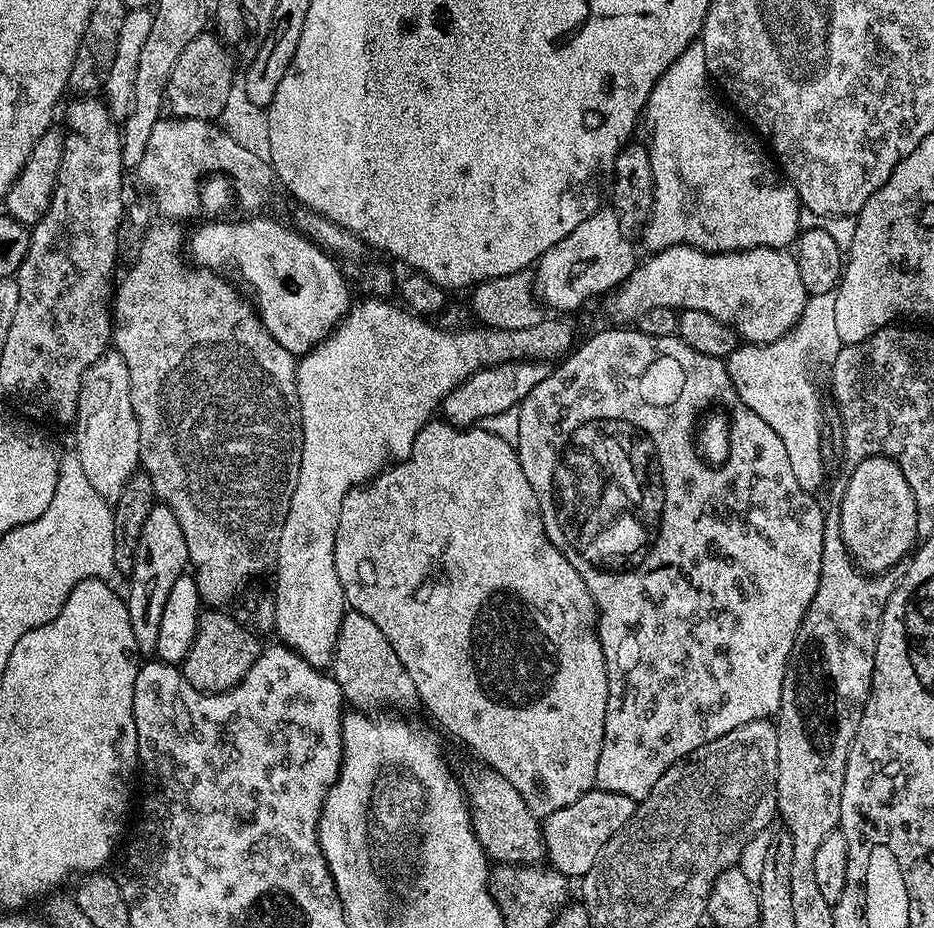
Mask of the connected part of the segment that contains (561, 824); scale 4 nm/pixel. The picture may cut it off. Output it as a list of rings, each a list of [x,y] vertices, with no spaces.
[[[593,790],[582,794],[578,802],[562,806],[562,810],[554,810],[554,814],[543,817],[547,863],[563,876],[582,878],[590,870],[590,866],[594,866],[598,854],[602,854],[602,846],[606,846],[606,842],[610,842],[610,838],[614,838],[614,834],[618,834],[618,830],[626,827],[636,815],[636,805],[637,801],[631,800],[626,794]]]

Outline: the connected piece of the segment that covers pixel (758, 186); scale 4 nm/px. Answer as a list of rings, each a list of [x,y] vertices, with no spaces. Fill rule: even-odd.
[[[693,42],[690,46],[686,46],[686,50],[682,50],[682,54],[678,54],[678,58],[674,58],[674,62],[670,62],[670,66],[658,78],[654,90],[650,90],[646,109],[646,124],[648,120],[649,126],[652,127],[652,141],[647,141],[646,147],[650,154],[650,166],[654,174],[654,202],[652,203],[652,212],[648,216],[648,222],[642,229],[644,244],[649,248],[647,250],[649,253],[655,254],[679,244],[685,244],[690,248],[700,248],[704,252],[749,252],[752,248],[787,249],[801,231],[800,213],[802,205],[794,186],[774,167],[765,145],[729,111],[726,104],[726,109],[724,109],[723,103],[725,104],[725,101],[718,95],[717,89],[708,75],[706,50],[699,42]]]

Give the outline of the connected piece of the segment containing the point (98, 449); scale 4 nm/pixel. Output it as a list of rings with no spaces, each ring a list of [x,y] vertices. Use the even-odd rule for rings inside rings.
[[[105,352],[94,366],[90,366],[90,370],[86,370],[86,374],[82,374],[75,428],[74,451],[82,462],[86,479],[104,500],[116,501],[140,468],[140,431],[130,402],[130,370],[126,370],[126,362],[120,352]]]

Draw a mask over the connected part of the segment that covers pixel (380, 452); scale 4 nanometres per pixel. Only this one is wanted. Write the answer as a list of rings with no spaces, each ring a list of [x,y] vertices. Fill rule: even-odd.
[[[360,298],[360,301],[349,307],[348,313],[342,317],[340,325],[332,331],[328,339],[317,344],[307,356],[299,357],[296,365],[296,385],[298,386],[298,402],[302,414],[302,462],[298,470],[298,486],[294,486],[294,498],[290,498],[290,514],[286,514],[286,526],[282,526],[282,538],[278,542],[278,558],[274,569],[276,576],[276,626],[274,629],[279,643],[293,648],[303,660],[310,662],[315,668],[324,670],[332,663],[332,656],[336,653],[336,639],[338,630],[342,626],[342,618],[346,611],[346,601],[342,582],[338,582],[338,570],[334,566],[334,542],[338,530],[338,518],[342,514],[342,502],[346,494],[352,488],[358,488],[367,484],[372,477],[380,475],[389,465],[400,463],[414,450],[414,438],[418,438],[420,430],[426,427],[437,415],[445,396],[448,396],[464,381],[467,376],[473,376],[482,368],[490,368],[493,364],[504,364],[508,360],[534,360],[537,362],[556,362],[569,355],[573,351],[572,339],[576,336],[576,328],[571,324],[571,319],[556,318],[560,320],[541,319],[539,324],[530,326],[526,330],[510,330],[509,332],[497,332],[495,330],[479,330],[480,332],[446,332],[442,328],[435,328],[435,323],[429,322],[425,317],[416,315],[415,312],[405,310],[399,303],[388,304],[384,298]]]

